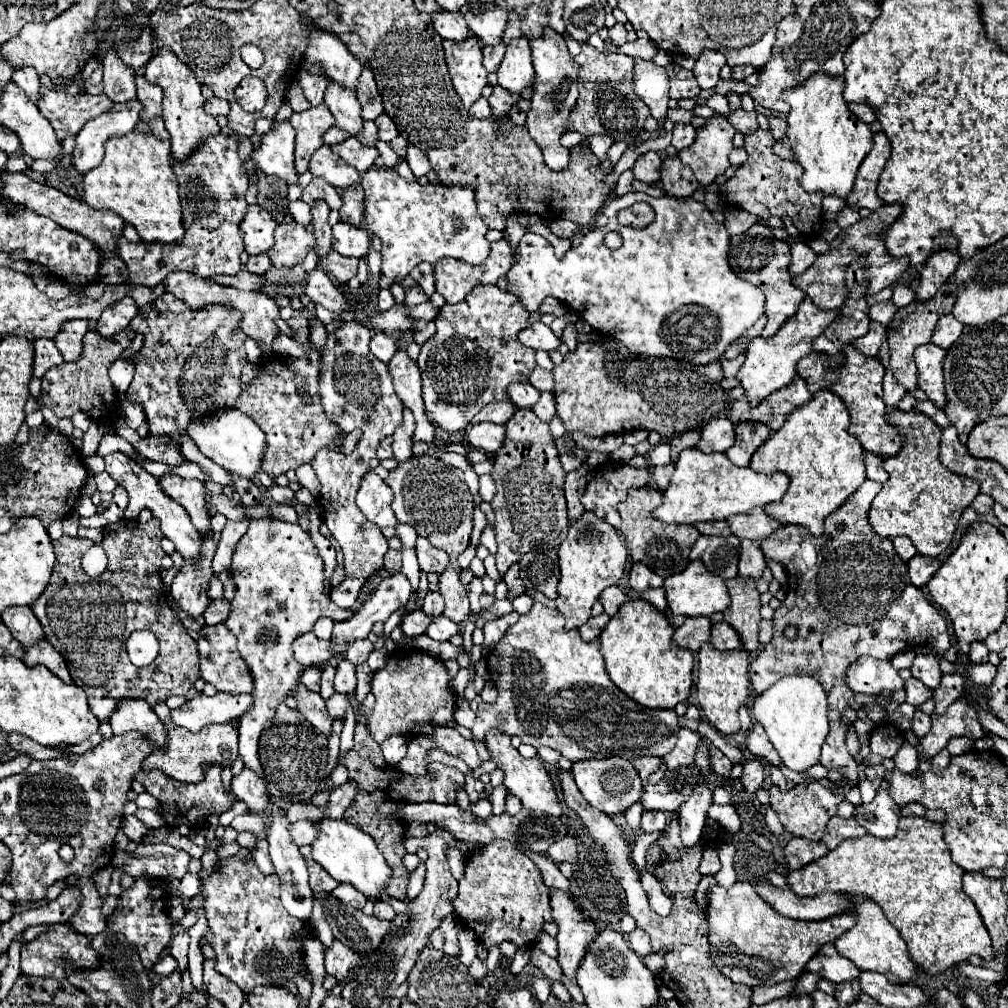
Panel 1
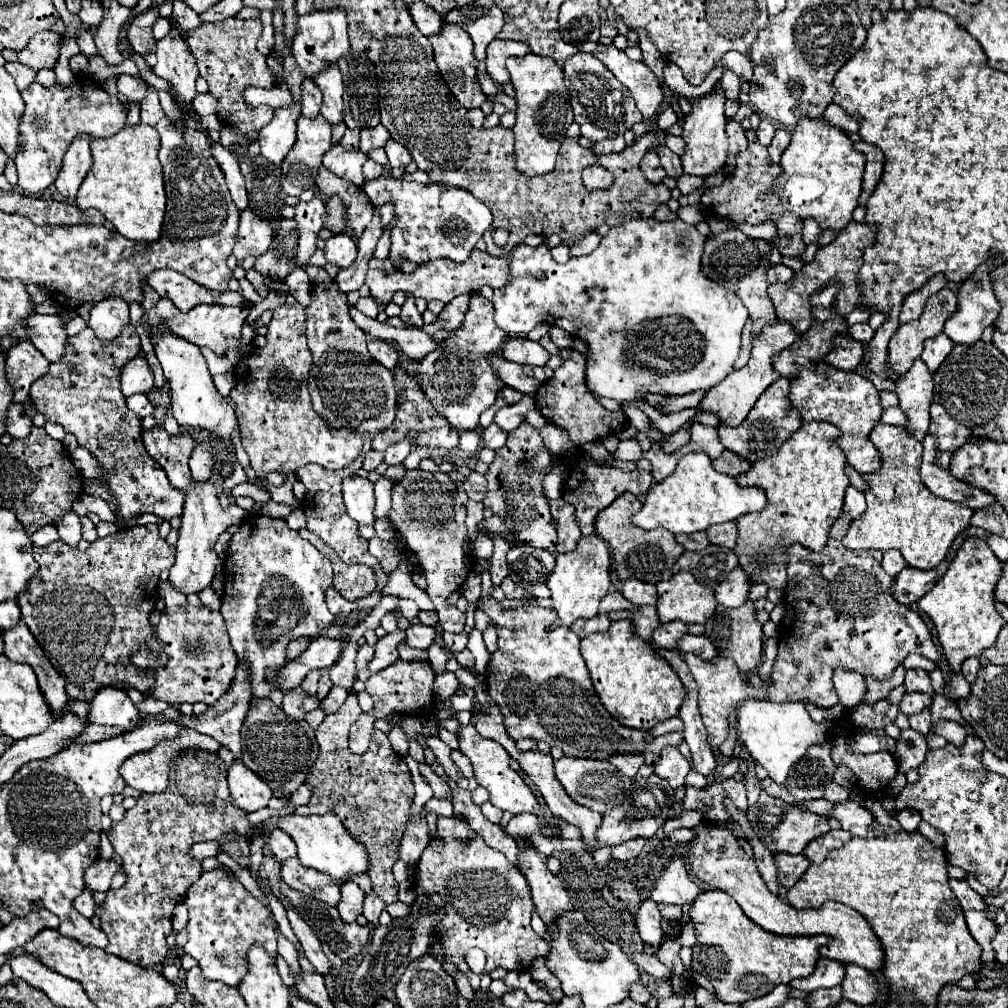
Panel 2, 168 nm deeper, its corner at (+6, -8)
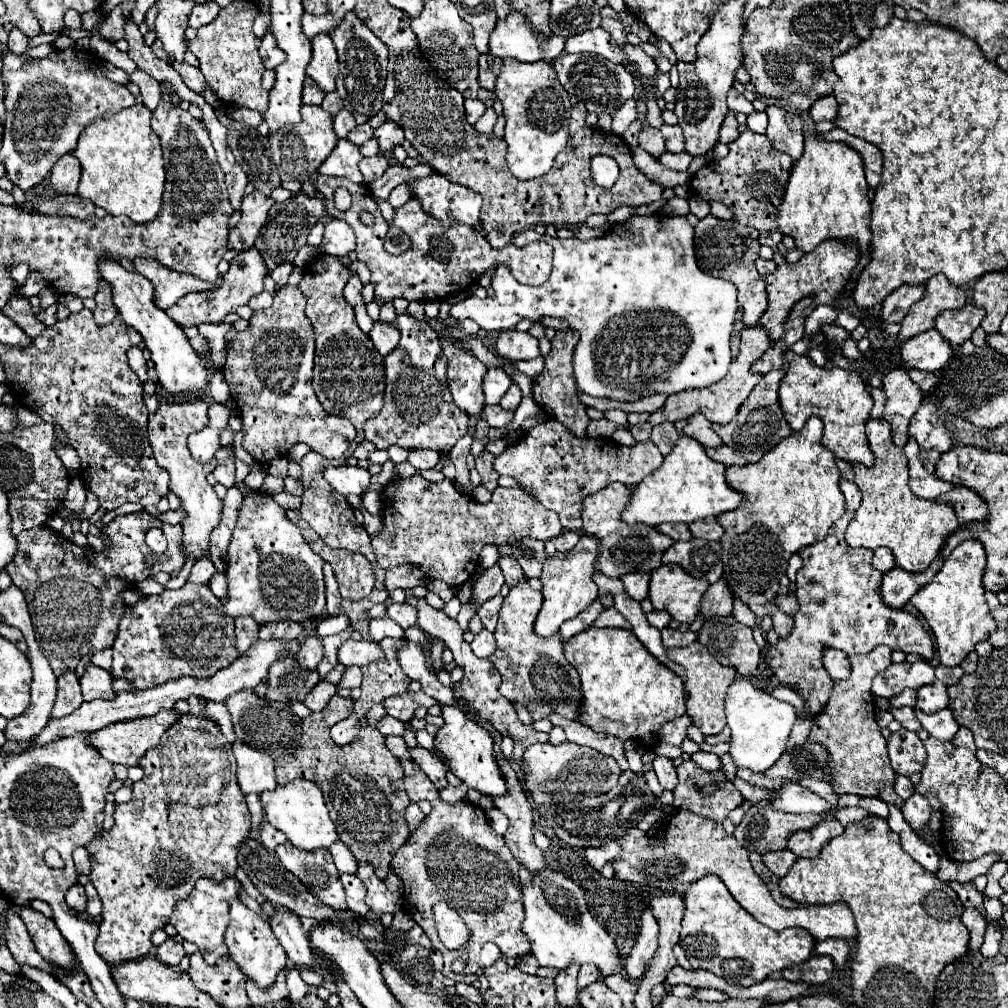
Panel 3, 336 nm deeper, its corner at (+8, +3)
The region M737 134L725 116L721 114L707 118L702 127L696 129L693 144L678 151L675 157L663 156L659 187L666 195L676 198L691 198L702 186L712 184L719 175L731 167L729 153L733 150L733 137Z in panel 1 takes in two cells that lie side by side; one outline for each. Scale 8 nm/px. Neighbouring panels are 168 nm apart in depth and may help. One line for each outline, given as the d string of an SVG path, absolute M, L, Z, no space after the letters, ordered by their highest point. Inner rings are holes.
M713 115L696 129L693 144L678 151L681 162L693 170L701 187L712 184L716 177L724 175L732 166L729 153L734 148L735 134L734 127L725 116Z
M663 156L659 187L666 195L676 198L691 198L701 188L693 170L675 157Z

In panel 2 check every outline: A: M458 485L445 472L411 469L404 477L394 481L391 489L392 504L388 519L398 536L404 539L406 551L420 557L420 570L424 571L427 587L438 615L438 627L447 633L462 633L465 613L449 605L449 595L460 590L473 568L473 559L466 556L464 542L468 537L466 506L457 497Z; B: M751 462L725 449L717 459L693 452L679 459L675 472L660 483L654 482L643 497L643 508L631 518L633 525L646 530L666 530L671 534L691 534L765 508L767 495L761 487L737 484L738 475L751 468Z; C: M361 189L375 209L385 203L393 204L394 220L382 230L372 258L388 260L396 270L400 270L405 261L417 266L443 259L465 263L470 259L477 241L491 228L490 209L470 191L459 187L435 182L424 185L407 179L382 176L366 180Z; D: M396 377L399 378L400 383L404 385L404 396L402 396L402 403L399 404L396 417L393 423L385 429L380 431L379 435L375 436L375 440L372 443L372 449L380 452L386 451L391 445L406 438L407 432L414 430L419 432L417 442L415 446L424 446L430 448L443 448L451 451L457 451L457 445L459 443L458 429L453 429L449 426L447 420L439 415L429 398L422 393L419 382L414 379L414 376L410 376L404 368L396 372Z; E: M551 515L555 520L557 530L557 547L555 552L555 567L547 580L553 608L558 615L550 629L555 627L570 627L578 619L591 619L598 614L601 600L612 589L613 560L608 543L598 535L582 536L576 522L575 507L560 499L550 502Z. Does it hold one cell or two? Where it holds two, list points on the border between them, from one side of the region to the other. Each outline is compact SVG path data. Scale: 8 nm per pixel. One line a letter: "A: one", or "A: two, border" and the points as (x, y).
A: one
B: two, border (712, 460), (711, 464), (717, 471), (729, 474), (735, 478)
C: two, border (394, 220), (389, 231), (388, 259)
D: one
E: two, border (581, 535), (573, 550), (555, 554)

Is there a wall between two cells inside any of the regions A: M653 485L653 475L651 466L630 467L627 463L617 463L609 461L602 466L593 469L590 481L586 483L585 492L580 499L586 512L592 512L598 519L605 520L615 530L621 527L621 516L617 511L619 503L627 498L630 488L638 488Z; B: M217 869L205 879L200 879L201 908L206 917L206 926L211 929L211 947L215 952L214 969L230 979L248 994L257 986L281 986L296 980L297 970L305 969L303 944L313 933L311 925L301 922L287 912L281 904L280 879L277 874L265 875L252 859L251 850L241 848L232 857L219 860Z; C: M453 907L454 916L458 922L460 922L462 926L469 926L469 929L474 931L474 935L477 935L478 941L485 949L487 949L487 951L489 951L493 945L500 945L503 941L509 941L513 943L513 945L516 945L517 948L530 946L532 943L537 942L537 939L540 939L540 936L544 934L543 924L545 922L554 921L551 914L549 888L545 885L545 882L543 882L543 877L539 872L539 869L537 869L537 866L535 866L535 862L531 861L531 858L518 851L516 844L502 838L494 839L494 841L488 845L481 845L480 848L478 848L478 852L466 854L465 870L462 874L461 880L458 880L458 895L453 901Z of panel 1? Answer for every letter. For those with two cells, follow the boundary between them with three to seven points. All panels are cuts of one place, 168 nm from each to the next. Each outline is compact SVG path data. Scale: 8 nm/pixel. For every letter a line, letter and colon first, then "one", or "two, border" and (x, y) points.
A: one
B: one
C: one

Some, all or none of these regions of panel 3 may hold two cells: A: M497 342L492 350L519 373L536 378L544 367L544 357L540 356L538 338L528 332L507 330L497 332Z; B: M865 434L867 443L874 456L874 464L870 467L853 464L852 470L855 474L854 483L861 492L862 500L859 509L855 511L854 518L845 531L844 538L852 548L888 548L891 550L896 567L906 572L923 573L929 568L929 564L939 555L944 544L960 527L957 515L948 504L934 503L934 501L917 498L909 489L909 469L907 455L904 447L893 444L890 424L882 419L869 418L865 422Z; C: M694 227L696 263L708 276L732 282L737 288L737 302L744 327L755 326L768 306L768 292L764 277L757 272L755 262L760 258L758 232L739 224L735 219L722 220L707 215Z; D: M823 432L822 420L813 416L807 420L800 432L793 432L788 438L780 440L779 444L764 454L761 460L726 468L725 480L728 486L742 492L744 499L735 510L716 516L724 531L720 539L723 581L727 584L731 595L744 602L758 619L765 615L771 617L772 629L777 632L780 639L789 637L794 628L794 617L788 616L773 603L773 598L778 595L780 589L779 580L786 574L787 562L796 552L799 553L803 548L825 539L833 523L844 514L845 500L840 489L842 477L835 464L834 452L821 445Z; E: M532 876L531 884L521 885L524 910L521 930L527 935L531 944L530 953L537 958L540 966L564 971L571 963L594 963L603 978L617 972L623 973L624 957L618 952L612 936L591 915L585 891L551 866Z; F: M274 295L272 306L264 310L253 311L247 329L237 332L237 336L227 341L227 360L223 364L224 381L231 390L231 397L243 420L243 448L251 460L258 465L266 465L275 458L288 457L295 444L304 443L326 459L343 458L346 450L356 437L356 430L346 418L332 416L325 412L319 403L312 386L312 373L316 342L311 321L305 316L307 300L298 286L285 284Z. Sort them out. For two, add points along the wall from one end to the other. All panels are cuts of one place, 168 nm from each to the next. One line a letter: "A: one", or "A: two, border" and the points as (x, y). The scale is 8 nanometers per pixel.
A: two, border (539, 356), (519, 360), (510, 365)
B: one
C: one
D: one
E: one
F: one

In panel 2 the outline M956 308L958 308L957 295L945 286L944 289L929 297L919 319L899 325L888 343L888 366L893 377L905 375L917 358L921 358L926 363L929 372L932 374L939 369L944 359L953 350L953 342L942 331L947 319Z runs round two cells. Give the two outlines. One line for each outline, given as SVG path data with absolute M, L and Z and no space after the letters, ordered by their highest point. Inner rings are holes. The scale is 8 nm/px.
M945 286L944 289L929 297L919 319L899 325L888 343L888 366L893 377L902 377L911 369L914 361L923 353L924 342L927 338L936 337L943 331L947 319L956 308L958 308L957 295Z
M943 332L936 335L936 337L927 338L924 342L923 353L921 353L920 358L926 363L929 372L934 374L939 369L944 359L953 350L953 346L953 342Z

